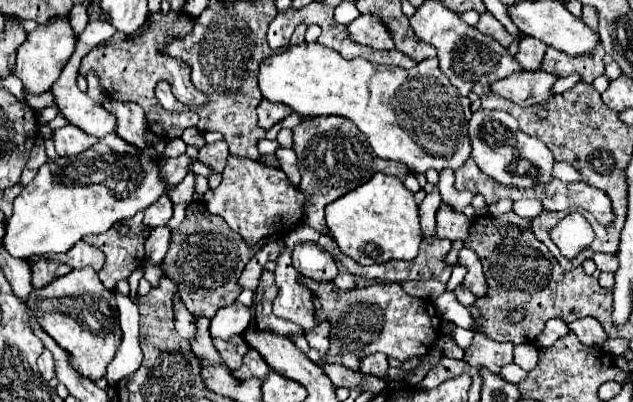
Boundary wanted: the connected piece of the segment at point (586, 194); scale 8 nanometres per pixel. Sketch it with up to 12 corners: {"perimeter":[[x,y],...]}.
{"perimeter":[[584,182],[532,186],[544,210],[584,208],[614,220],[610,198]]}

